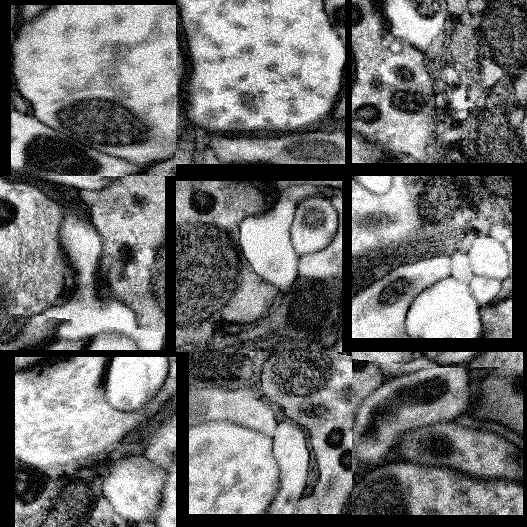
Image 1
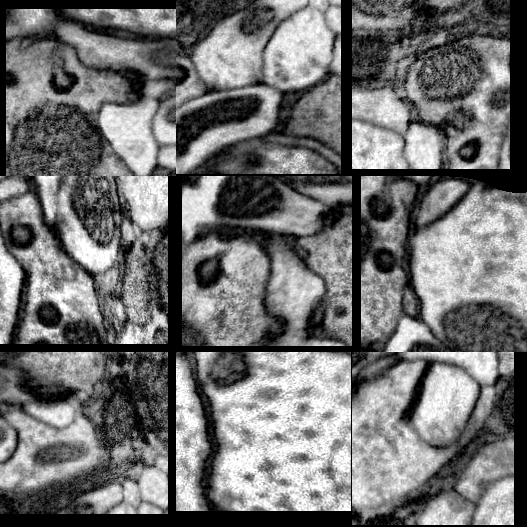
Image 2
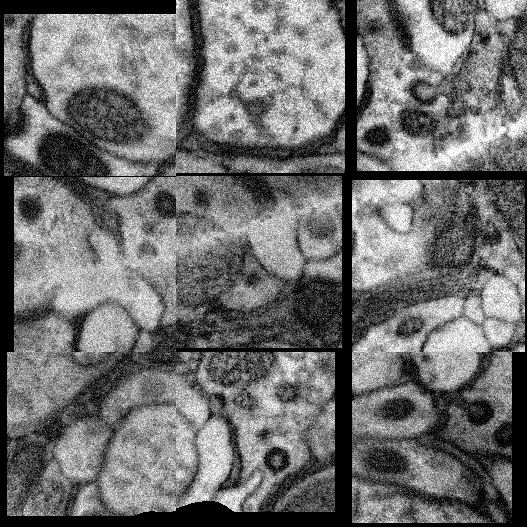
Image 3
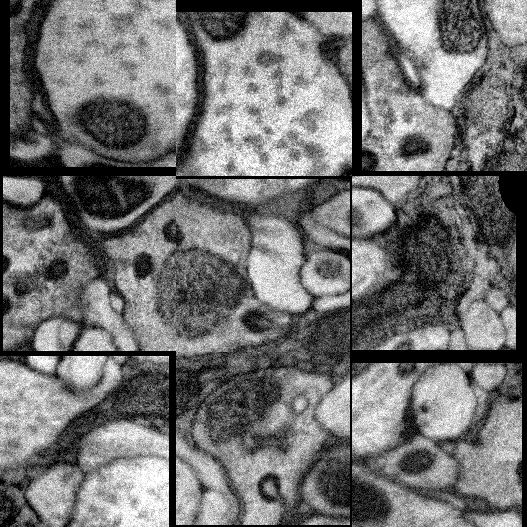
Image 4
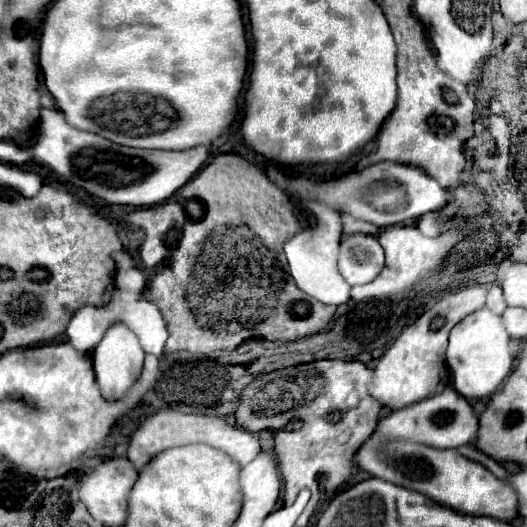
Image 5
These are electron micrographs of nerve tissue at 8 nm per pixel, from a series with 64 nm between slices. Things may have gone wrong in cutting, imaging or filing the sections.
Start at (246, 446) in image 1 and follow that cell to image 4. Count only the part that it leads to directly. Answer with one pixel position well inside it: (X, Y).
(131, 512)

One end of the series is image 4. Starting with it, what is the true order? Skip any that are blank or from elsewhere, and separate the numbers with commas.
4, 5, 3, 1, 2

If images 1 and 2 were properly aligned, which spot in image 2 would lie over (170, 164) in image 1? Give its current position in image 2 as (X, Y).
(15, 41)

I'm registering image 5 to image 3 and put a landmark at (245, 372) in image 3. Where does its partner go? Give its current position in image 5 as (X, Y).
(296, 403)

